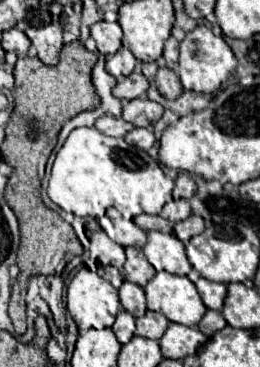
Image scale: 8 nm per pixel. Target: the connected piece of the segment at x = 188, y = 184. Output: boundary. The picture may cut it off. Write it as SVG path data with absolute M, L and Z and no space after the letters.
M180 174L174 184L174 198L184 198L190 200L196 192L196 182L188 174Z

